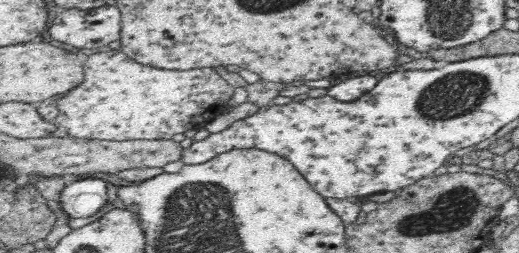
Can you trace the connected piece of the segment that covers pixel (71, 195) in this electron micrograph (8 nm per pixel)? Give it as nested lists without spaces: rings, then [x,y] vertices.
[[[97,177],[78,179],[71,183],[61,181],[58,192],[60,209],[70,218],[88,218],[108,202],[107,183]]]

